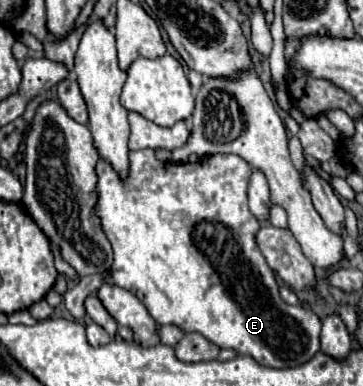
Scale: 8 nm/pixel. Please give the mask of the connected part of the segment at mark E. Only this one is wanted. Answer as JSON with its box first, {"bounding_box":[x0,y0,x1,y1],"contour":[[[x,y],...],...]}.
{"bounding_box":[63,149,321,367],"contour":[[[151,149],[129,153],[129,175],[121,179],[117,171],[99,157],[97,173],[97,203],[95,215],[101,221],[103,233],[113,247],[113,265],[109,277],[81,277],[79,283],[63,295],[67,311],[81,319],[85,315],[84,301],[103,283],[119,285],[141,299],[149,315],[159,323],[173,323],[185,333],[197,331],[217,347],[235,349],[239,355],[251,355],[267,367],[295,367],[309,361],[319,351],[321,319],[301,305],[287,305],[279,295],[275,273],[269,269],[257,245],[257,229],[261,223],[247,207],[247,185],[251,167],[237,155],[211,155],[197,163],[159,161]]]}

